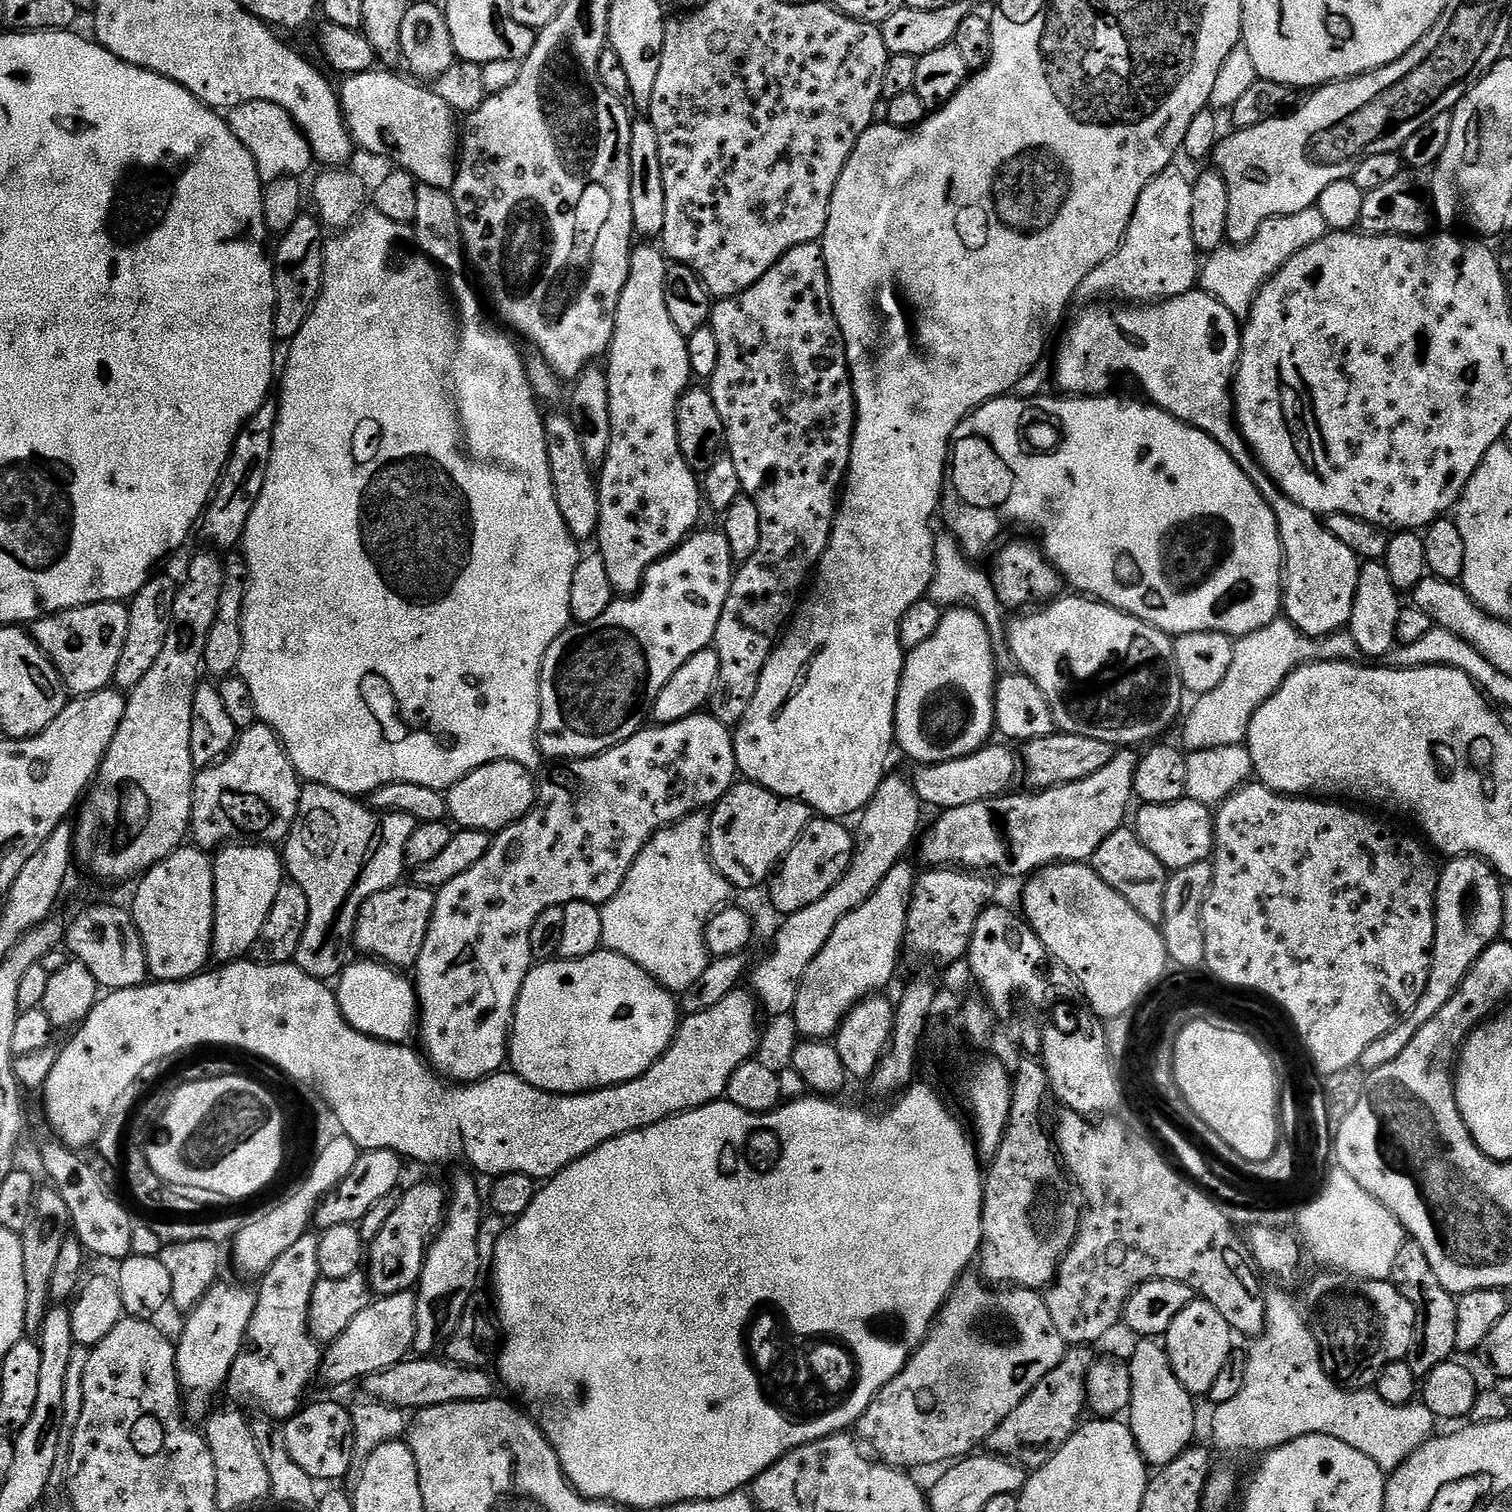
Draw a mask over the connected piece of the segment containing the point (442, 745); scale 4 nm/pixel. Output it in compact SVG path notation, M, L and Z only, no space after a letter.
M368 210L357 219L356 223L343 229L327 241L324 249L324 277L320 283L320 293L312 307L312 313L302 322L302 330L287 345L288 361L283 361L282 375L278 380L280 400L276 410L276 429L274 446L270 454L270 466L266 466L262 494L246 522L242 555L248 567L248 593L242 610L242 650L238 674L250 686L250 698L254 698L256 715L259 723L273 728L277 738L284 746L284 752L290 758L297 776L308 784L321 784L353 798L367 797L368 793L394 782L414 782L414 786L430 786L447 790L455 786L466 774L478 770L487 764L499 760L509 760L521 764L524 768L535 769L535 764L542 760L540 749L536 746L536 731L540 725L540 671L546 650L556 641L559 633L573 623L570 610L570 582L574 582L574 570L582 559L581 545L572 539L566 522L562 522L562 513L554 498L554 482L550 478L550 458L546 458L546 434L541 405L528 382L526 362L520 358L520 352L499 332L488 325L476 296L464 284L451 288L444 279L445 273L431 260L424 259L419 251L404 245L410 232L405 225L390 222L386 214Z

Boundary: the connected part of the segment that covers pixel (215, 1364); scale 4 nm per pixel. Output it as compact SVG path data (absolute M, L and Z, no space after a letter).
M217 1282L199 1300L191 1311L187 1313L188 1321L184 1324L184 1333L176 1345L176 1377L180 1379L182 1393L182 1412L189 1421L200 1422L213 1411L212 1399L227 1385L228 1375L234 1366L234 1358L244 1345L246 1330L250 1326L250 1318L254 1314L256 1292L253 1289L243 1288L240 1284L223 1284Z

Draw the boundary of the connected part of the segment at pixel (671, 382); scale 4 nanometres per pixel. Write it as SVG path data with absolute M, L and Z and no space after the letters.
M640 242L633 247L630 258L630 274L626 278L626 286L622 286L622 298L618 298L618 310L614 318L614 334L612 344L606 353L606 371L608 373L608 385L610 386L610 450L606 454L603 464L598 468L598 487L600 489L600 513L598 514L598 526L594 544L597 544L598 554L606 566L606 575L610 577L610 586L613 593L621 597L630 596L637 592L644 581L646 570L654 566L663 556L679 548L682 541L687 540L693 532L697 531L700 520L700 508L702 509L702 484L697 473L682 458L682 450L678 446L678 430L676 429L676 407L693 383L694 377L690 370L690 354L688 353L687 339L681 334L674 322L670 319L670 313L666 311L666 270L669 261L663 251L655 243Z

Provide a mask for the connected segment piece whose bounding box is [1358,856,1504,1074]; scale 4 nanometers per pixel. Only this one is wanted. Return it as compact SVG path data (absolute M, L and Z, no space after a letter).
M1458 856L1445 864L1448 865L1439 869L1436 882L1436 937L1426 990L1420 995L1420 1001L1410 1016L1400 1019L1394 1030L1382 1034L1382 1038L1376 1039L1371 1046L1366 1046L1358 1065L1366 1074L1382 1070L1382 1066L1394 1062L1394 1058L1398 1058L1398 1054L1410 1046L1414 1034L1418 1034L1418 1030L1422 1030L1422 1026L1426 1026L1426 1022L1430 1022L1430 1018L1434 1018L1434 1014L1438 1014L1438 1010L1450 1002L1470 966L1474 966L1477 958L1501 935L1504 897L1501 877L1478 856Z

